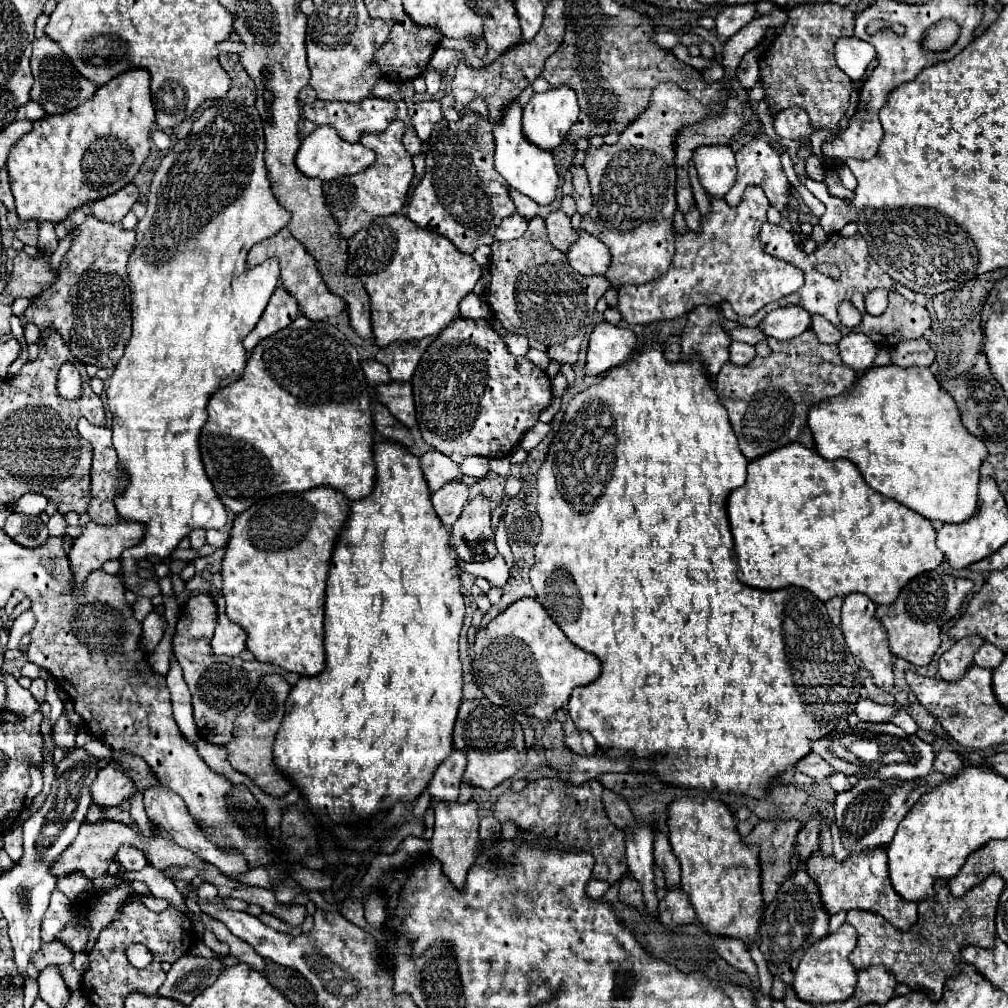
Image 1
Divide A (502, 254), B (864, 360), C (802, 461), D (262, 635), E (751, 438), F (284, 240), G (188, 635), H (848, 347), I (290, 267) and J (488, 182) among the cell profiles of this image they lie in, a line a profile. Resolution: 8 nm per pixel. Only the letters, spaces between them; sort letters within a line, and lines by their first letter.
A
B H
C
D
E
F I
G
J

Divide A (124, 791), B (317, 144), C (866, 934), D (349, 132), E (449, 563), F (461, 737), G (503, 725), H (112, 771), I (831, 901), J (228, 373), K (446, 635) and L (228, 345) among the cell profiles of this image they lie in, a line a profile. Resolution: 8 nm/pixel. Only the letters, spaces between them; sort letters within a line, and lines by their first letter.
A H
B
C
D
E K
F G
I
J L

